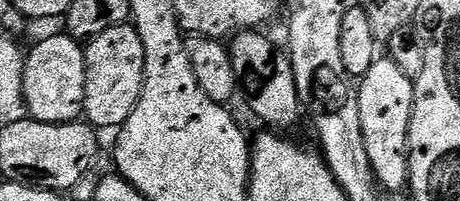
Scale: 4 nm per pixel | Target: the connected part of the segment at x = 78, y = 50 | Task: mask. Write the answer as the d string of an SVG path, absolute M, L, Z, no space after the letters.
M60 31L54 37L45 37L33 50L28 50L23 73L23 91L28 116L34 121L66 125L69 121L78 120L85 112L85 88L87 71L85 70L85 51L82 42L70 37L68 32Z

